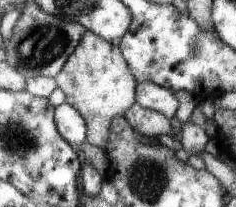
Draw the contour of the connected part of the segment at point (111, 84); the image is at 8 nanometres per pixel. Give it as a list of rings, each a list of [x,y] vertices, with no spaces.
[[[87,30],[54,79],[57,88],[66,95],[66,103],[75,107],[85,119],[87,143],[104,150],[109,143],[113,120],[136,103],[136,88],[139,86],[119,47],[113,47],[109,41]]]

